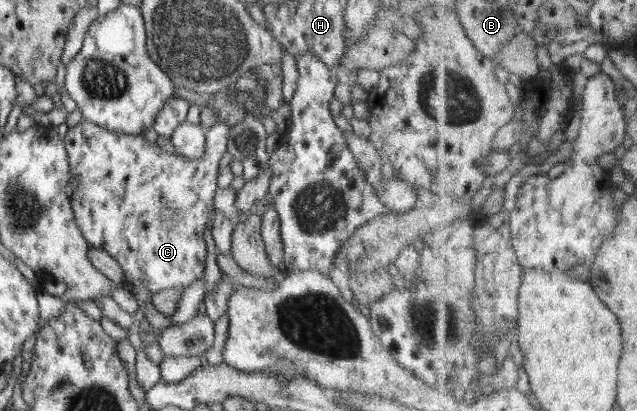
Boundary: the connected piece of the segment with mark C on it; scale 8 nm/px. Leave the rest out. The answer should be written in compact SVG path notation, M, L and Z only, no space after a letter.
M87 119L82 120L76 126L69 127L64 138L65 150L67 150L67 160L69 160L70 176L77 176L77 190L69 191L71 208L73 214L85 238L91 247L104 250L111 258L115 258L117 264L123 270L125 283L128 286L143 286L147 293L151 296L165 291L167 288L183 288L187 290L192 282L203 279L205 268L205 256L207 256L207 242L205 241L205 228L209 214L216 208L213 207L213 198L215 198L215 190L217 190L217 176L219 176L219 162L225 156L226 146L228 143L231 126L225 122L219 122L215 126L207 130L205 134L205 153L197 159L191 160L183 155L169 154L163 151L159 146L154 146L151 141L147 141L143 136L131 135L127 133L119 133L111 129L103 128Z

